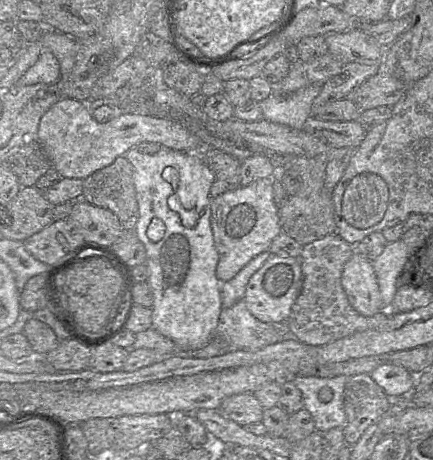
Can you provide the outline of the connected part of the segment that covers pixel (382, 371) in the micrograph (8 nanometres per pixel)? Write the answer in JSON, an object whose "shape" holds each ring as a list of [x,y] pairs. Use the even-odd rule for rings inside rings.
{"shape":[[[383,364],[374,369],[370,376],[387,396],[408,397],[415,387],[417,375],[401,366]]]}

